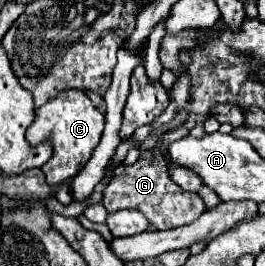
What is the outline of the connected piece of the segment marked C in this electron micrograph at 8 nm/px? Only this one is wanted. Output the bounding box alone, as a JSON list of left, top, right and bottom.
[26,91,104,185]

